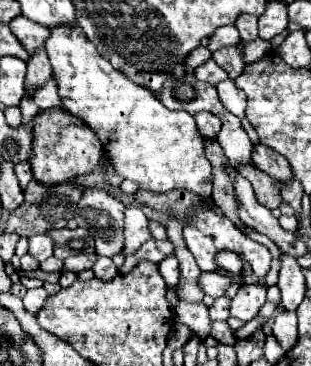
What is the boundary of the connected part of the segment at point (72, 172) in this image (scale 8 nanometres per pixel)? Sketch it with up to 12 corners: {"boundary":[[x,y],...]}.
{"boundary":[[75,115],[35,117],[33,179],[53,187],[89,175],[99,137]]}

